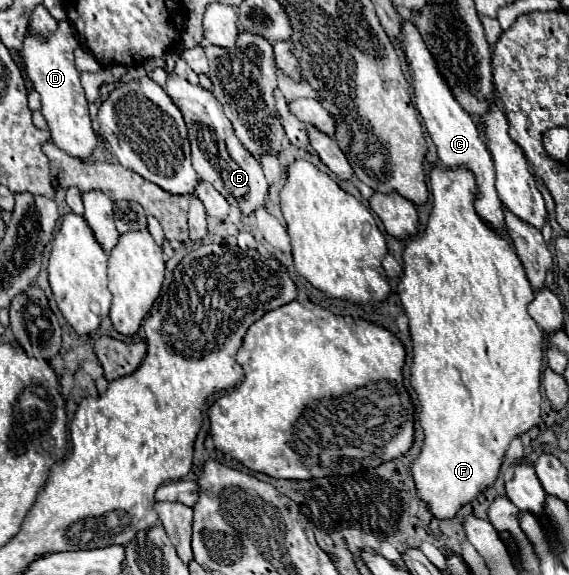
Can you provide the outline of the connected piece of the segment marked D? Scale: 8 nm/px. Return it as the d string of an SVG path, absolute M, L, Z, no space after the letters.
M63 20L60 21L56 33L48 37L34 35L32 31L28 31L22 45L22 57L26 65L26 75L32 81L34 89L40 93L40 101L42 101L40 111L48 123L54 145L66 151L68 155L86 161L96 147L96 135L92 131L88 101L84 97L84 89L78 79L78 69L74 65L76 47L78 47L78 39L74 25L68 20Z

